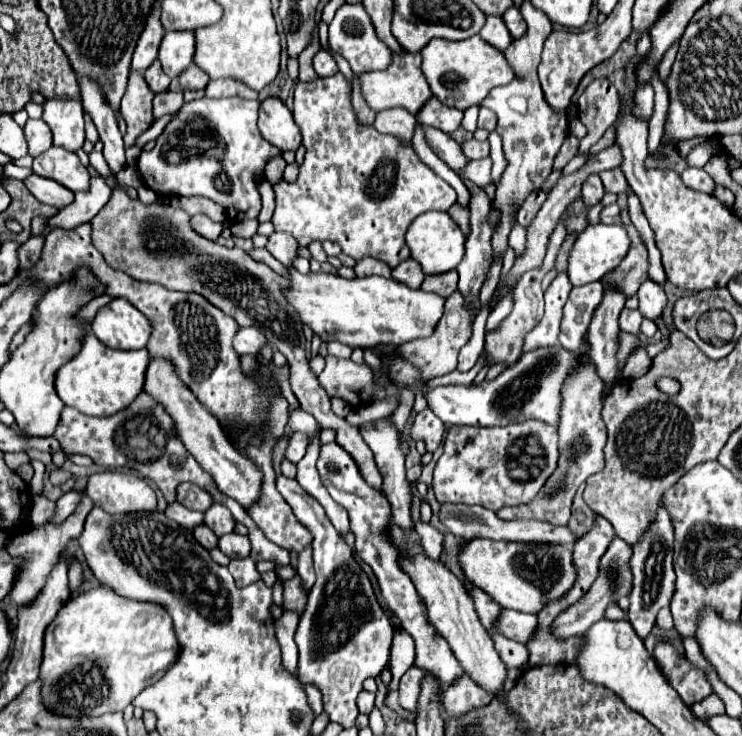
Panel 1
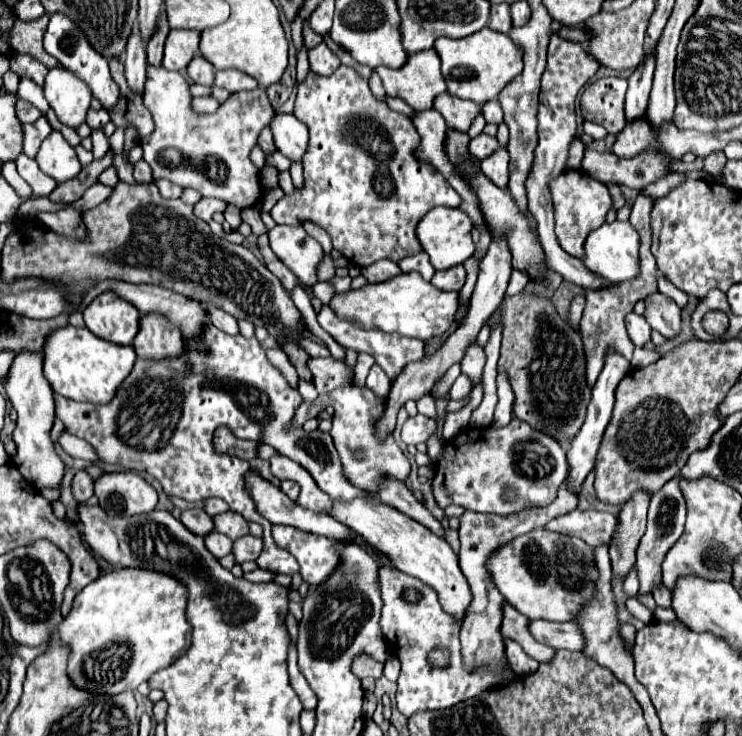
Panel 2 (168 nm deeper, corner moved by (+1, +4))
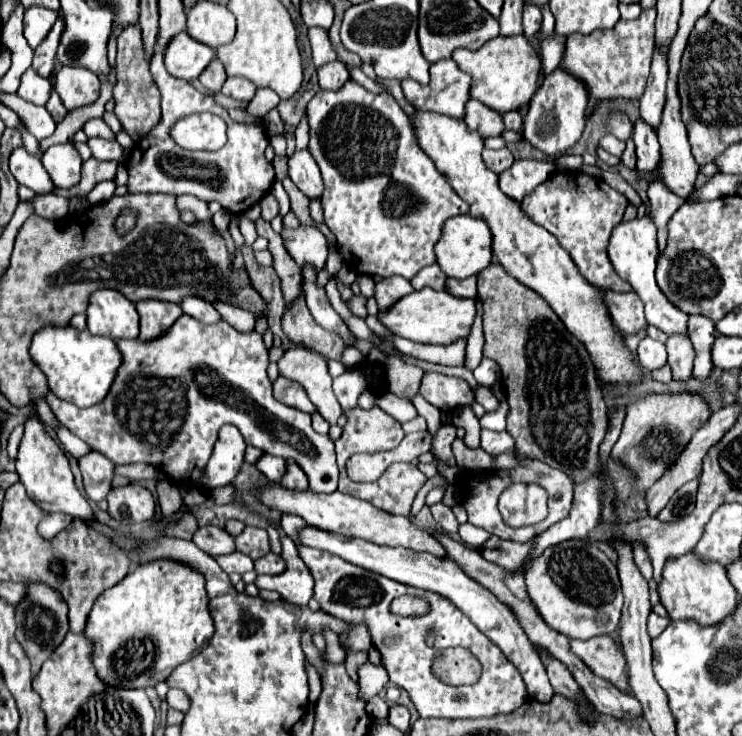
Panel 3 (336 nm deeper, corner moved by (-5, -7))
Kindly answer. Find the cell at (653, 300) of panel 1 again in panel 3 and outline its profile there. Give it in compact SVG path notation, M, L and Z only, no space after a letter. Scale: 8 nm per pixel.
M671 336L665 346L673 378L687 382L693 374L693 360L695 360L695 350L691 346L691 340L687 340L687 336Z

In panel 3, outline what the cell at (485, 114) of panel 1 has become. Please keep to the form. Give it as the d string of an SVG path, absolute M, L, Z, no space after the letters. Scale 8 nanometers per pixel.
M517 110L503 114L503 120L505 120L507 130L521 130L523 128L523 118L521 118L521 114Z

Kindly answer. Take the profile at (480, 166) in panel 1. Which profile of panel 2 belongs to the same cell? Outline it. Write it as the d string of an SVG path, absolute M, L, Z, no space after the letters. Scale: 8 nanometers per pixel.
M497 149L493 155L485 157L481 161L481 171L485 177L489 177L497 187L505 189L507 187L507 179L509 179L509 171L507 171L507 165L509 165L509 153L507 149Z

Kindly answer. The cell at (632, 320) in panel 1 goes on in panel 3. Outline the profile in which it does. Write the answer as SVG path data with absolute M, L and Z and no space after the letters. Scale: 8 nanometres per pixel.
M645 336L645 338L639 342L637 358L639 358L641 366L647 368L649 372L653 372L653 370L657 370L657 368L663 368L663 366L667 364L665 344L655 342L655 340L651 340L649 336Z

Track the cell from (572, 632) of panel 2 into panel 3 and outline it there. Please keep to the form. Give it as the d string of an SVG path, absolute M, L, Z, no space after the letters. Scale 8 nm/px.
M613 636L571 640L571 650L589 666L593 674L609 680L619 690L631 694L631 688L627 684L627 660L619 642Z

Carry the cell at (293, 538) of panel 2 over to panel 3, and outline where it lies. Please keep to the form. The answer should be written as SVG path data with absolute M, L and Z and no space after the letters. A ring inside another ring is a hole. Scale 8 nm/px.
M301 546L299 556L315 578L315 600L321 604L321 610L347 622L367 624L367 630L371 630L371 642L381 654L381 664L387 670L389 680L409 692L415 708L423 718L487 718L513 712L527 700L527 690L517 668L513 668L505 656L501 658L499 648L487 636L483 636L483 632L479 632L475 624L471 624L471 620L467 620L451 604L451 600L439 596L437 592L423 592L419 588L411 588L385 576L367 572L365 568L349 564L335 554L317 548ZM405 594L427 600L429 612L425 616L393 614L393 598ZM429 632L437 634L433 648L425 644L425 636ZM453 646L463 646L479 658L483 666L479 682L471 686L451 686L435 676L431 668L435 656Z

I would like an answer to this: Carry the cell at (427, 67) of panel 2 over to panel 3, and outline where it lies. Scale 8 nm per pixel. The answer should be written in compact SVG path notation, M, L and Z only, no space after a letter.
M453 60L431 64L431 82L427 86L415 80L401 82L405 98L417 110L439 112L453 118L465 116L465 104L471 98L471 76L463 72Z

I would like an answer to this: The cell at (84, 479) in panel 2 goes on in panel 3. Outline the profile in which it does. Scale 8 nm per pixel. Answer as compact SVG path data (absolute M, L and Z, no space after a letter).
M91 450L89 454L79 458L79 470L83 474L83 484L87 490L87 496L93 502L99 502L107 498L111 490L111 480L115 476L115 464L107 460L101 452Z

